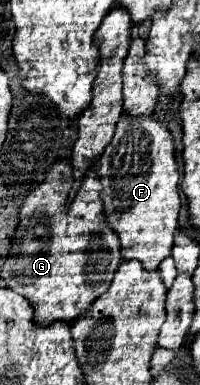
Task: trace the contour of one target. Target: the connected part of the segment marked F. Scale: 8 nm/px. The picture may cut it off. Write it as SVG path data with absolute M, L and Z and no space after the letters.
M122 114L112 142L104 148L104 156L100 156L98 174L104 186L104 212L110 228L118 232L122 258L136 258L146 270L158 268L158 264L172 252L180 212L180 174L174 154L174 138L168 126L154 116L132 120L132 116Z

